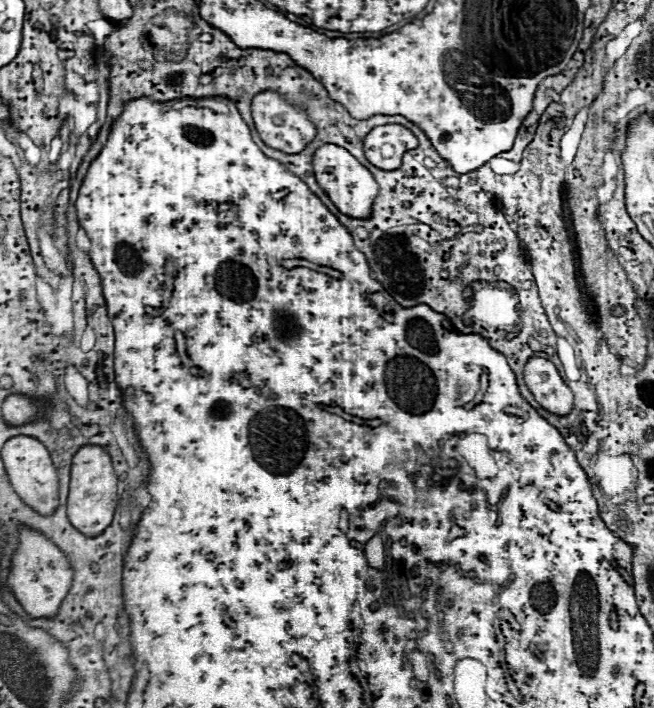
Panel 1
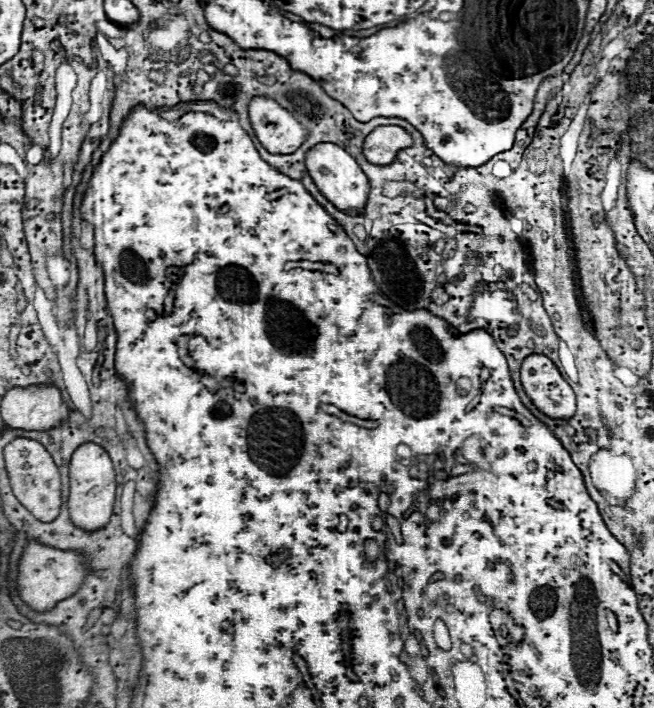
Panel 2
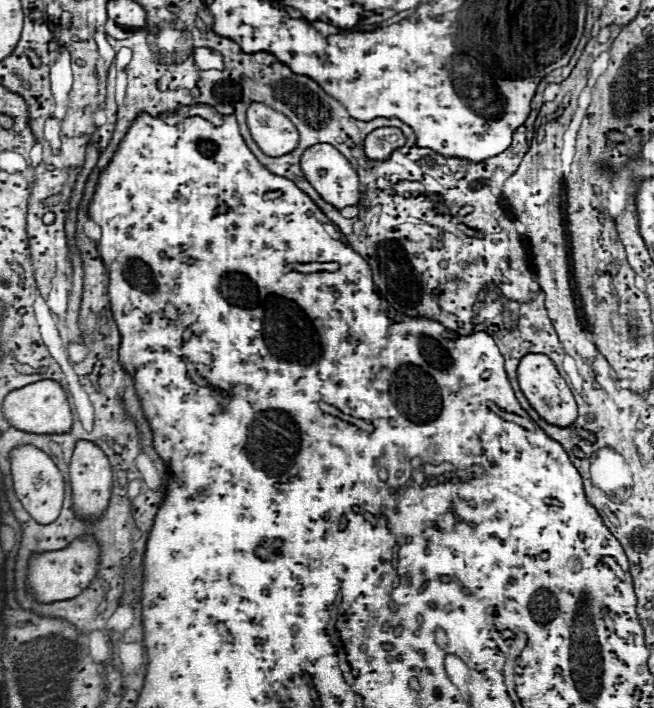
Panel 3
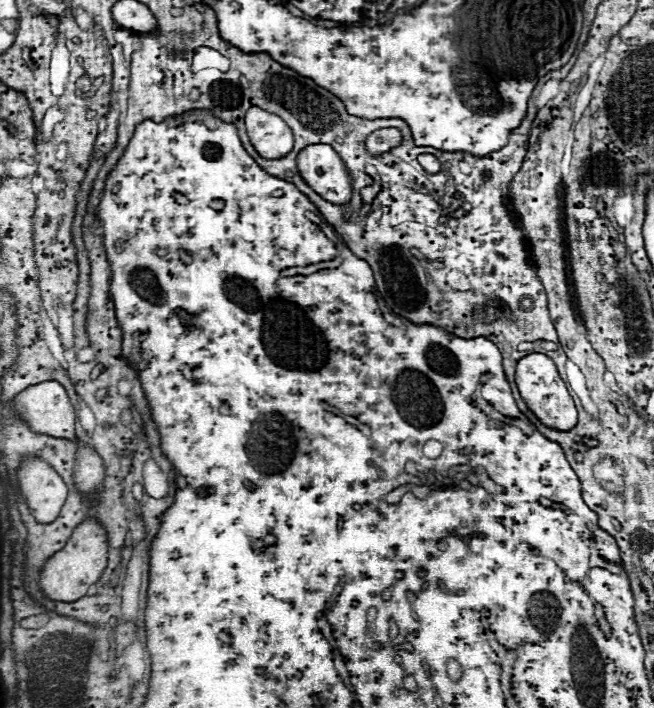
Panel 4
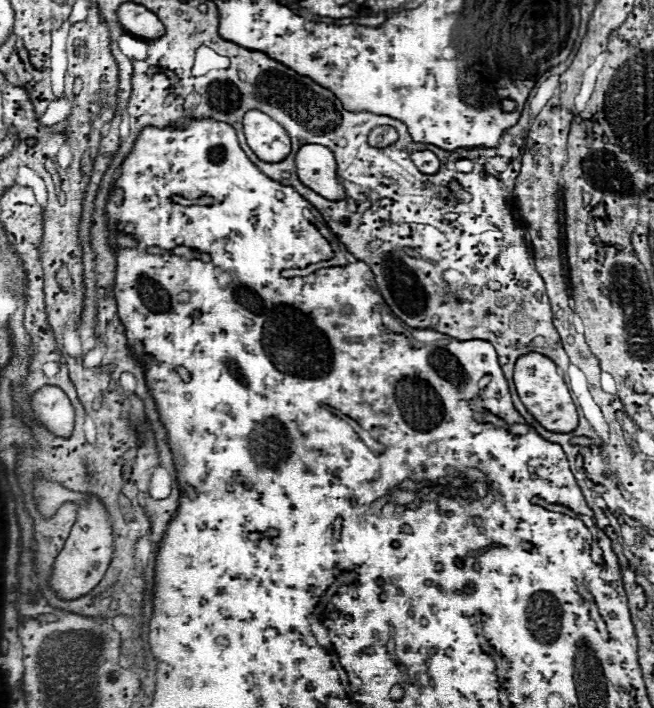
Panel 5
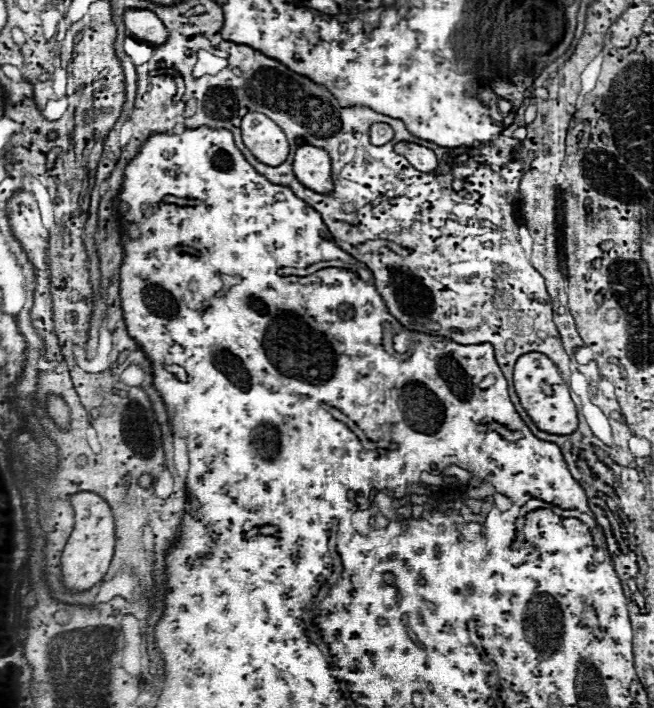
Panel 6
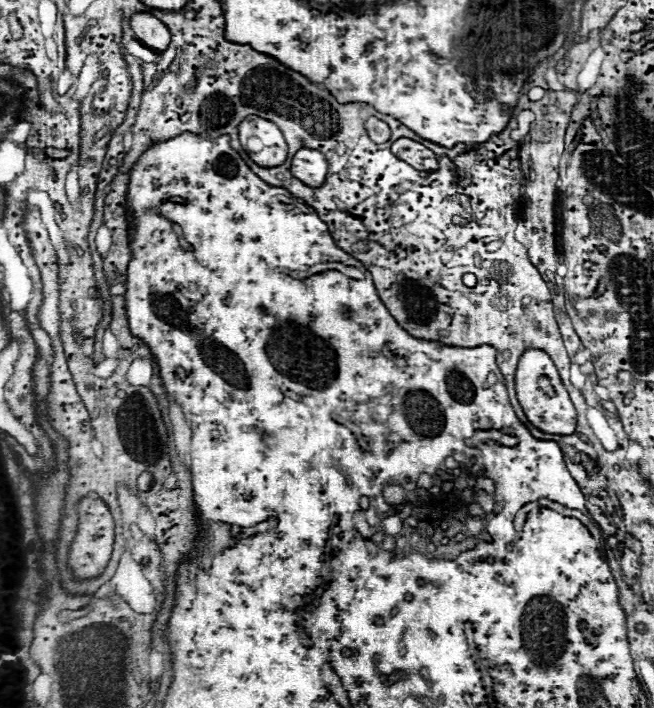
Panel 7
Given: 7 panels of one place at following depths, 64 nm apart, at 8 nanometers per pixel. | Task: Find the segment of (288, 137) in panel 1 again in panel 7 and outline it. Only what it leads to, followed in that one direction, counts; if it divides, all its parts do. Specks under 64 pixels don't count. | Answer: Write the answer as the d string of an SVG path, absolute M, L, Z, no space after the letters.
M246 116L242 120L240 144L258 166L274 168L288 156L288 146L280 128L260 116Z

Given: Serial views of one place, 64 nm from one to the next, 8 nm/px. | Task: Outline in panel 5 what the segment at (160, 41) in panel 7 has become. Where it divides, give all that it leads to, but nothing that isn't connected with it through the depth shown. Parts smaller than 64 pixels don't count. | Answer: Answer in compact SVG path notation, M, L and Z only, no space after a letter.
M124 2L120 4L116 14L118 14L118 22L130 34L136 34L142 38L160 38L164 34L164 26L158 20L158 16L148 8L144 8L142 4Z

